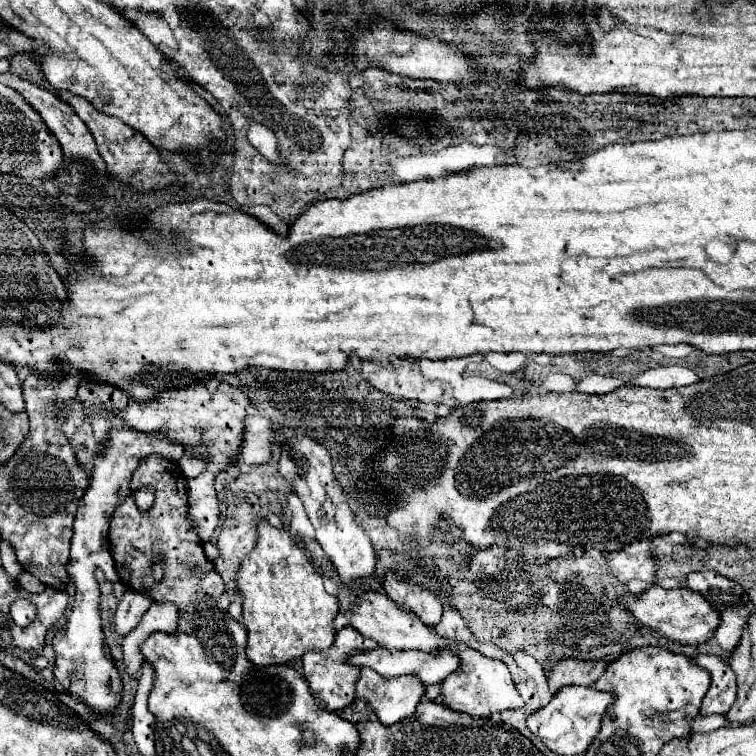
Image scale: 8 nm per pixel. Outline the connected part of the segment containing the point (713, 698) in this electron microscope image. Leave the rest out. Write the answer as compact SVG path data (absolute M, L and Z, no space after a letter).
M701 654L695 664L711 674L711 686L703 698L701 714L725 714L735 702L735 674L729 664L717 656Z

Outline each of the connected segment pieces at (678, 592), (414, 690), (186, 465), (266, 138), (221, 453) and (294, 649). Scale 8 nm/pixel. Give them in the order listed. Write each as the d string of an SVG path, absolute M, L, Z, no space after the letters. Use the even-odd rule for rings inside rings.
M657 584L647 588L643 594L623 594L619 596L619 604L623 604L639 622L655 630L659 636L669 638L679 644L689 644L689 646L699 646L707 642L717 626L719 626L719 614L709 606L703 596L689 588L675 588L675 590L665 590Z
M361 668L357 680L357 700L365 700L379 722L391 726L415 712L425 686L415 676L397 676L383 680L371 668Z
M185 452L185 456L179 460L179 468L183 470L185 476L199 476L205 470L205 462L203 460L193 460L189 458L189 454Z
M249 120L249 142L265 156L269 158L269 162L277 162L279 156L277 156L277 138L275 134L267 128L267 126L261 126L257 122L251 122Z
M209 378L189 388L165 392L147 404L129 400L129 406L123 412L117 412L117 416L121 416L127 426L133 426L133 430L165 432L171 442L189 449L193 457L204 455L207 470L215 474L221 472L221 466L229 466L229 458L239 450L247 406L249 400L245 400L245 394L239 388ZM201 444L209 444L209 448L201 448Z
M267 520L257 524L257 544L237 570L237 590L243 596L243 622L249 634L247 656L253 664L285 664L309 650L327 650L333 644L337 596L323 588L319 568L289 530L275 528Z

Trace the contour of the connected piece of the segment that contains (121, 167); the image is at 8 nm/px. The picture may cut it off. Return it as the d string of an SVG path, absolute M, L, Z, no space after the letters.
M59 92L59 96L73 106L73 110L77 112L77 116L87 124L89 132L95 138L97 148L101 150L101 158L107 162L107 170L115 176L119 176L123 182L131 182L137 190L149 190L149 188L163 188L171 182L175 182L175 174L169 172L169 168L159 160L157 150L151 146L151 142L137 130L133 130L131 126L127 126L125 122L113 118L113 116L105 116L101 112L97 112L85 98L75 96L71 92Z

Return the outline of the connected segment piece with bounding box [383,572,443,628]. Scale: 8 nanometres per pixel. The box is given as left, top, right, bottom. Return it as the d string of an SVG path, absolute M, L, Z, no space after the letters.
M389 572L383 578L383 588L387 592L387 596L399 604L401 608L411 610L413 614L417 614L421 618L421 622L425 622L427 626L437 626L441 620L441 602L425 588L411 584L411 582L403 582L395 576L395 572Z

